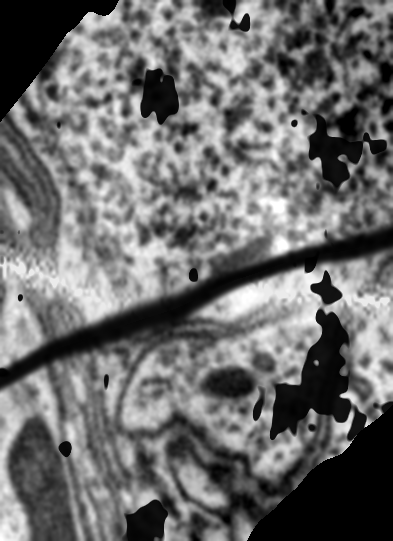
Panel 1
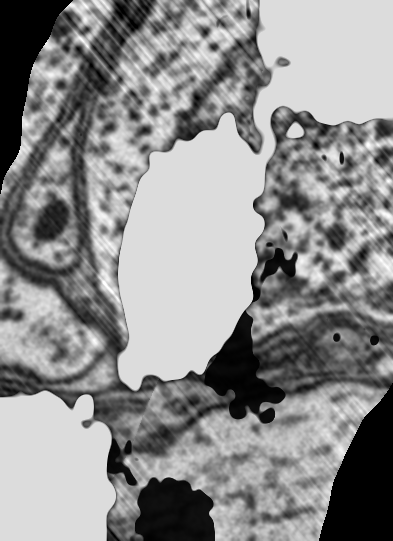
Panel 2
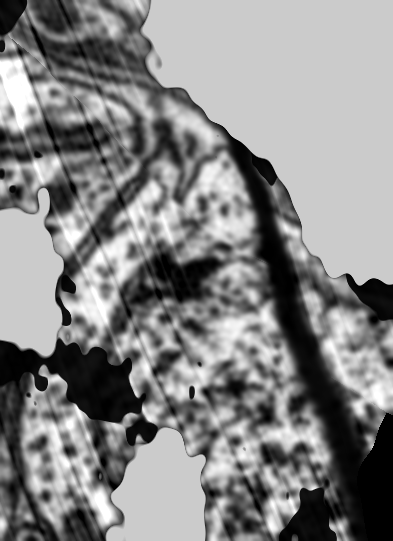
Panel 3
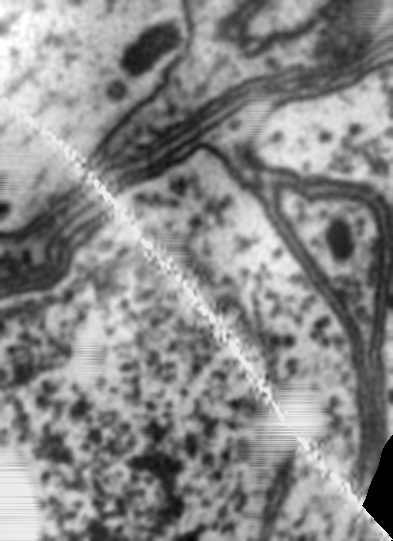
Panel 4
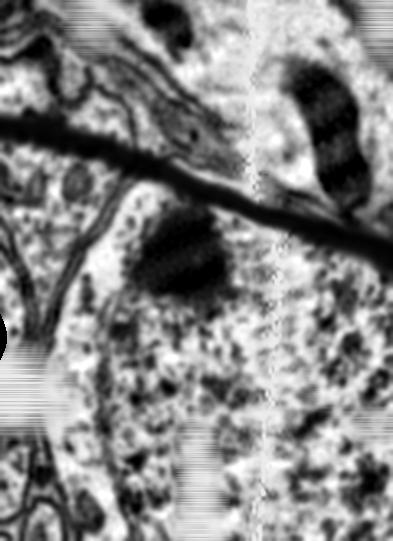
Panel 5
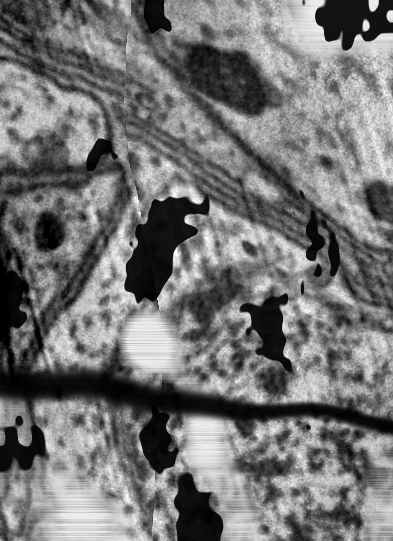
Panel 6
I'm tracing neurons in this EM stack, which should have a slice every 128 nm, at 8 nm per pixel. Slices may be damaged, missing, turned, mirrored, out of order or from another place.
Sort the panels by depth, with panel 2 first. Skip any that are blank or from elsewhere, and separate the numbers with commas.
2, 4, 6, 3, 1, 5

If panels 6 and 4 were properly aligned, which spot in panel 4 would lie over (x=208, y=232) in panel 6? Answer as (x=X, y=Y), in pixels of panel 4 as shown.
(x=175, y=190)

